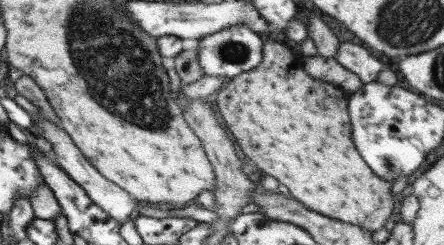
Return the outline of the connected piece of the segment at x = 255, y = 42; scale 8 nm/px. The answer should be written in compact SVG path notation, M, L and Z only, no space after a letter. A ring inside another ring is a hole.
M237 23L198 39L197 58L202 66L203 75L215 75L231 79L242 72L249 72L262 59L264 41L261 35L252 31L246 24Z

